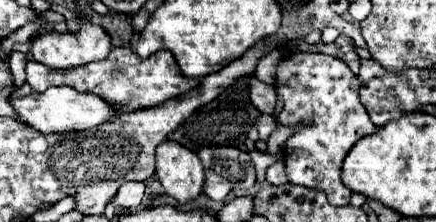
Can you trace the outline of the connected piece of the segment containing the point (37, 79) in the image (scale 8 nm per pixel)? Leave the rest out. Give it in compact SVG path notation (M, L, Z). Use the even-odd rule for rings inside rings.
M117 47L109 53L107 59L97 63L87 63L75 69L49 69L47 65L39 65L35 61L27 61L27 83L33 91L45 91L49 87L69 85L75 91L89 91L105 99L115 107L121 107L123 113L157 107L159 103L177 97L177 93L187 93L199 85L197 79L189 79L181 75L171 51L157 51L147 59L141 59L131 47Z

